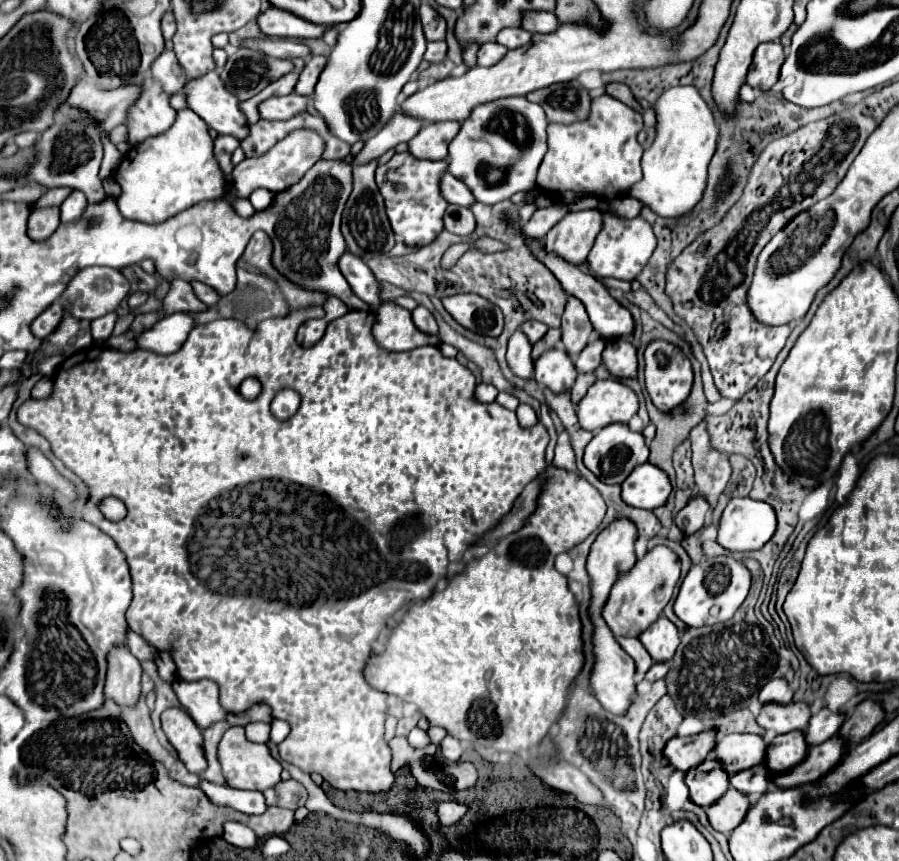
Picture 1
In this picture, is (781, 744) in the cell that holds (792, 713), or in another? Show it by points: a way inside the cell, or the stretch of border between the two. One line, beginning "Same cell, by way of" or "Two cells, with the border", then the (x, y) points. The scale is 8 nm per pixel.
Two cells, with the border (767, 745), (776, 735), (785, 735), (792, 731), (805, 732)

